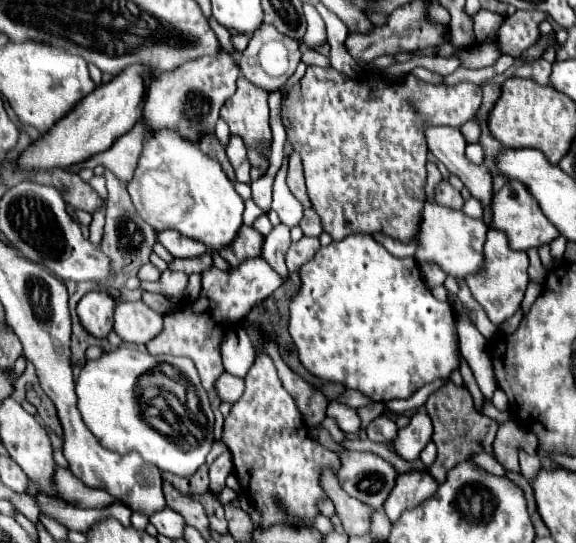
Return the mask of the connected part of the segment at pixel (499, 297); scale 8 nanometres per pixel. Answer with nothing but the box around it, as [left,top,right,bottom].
[466,229,528,325]

